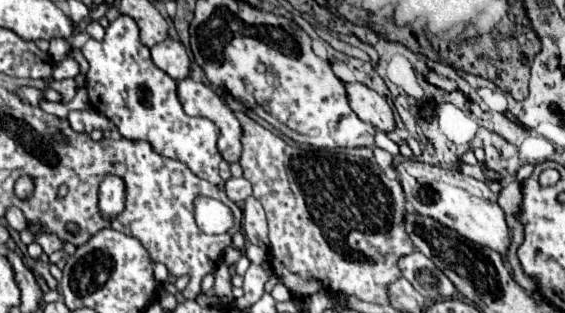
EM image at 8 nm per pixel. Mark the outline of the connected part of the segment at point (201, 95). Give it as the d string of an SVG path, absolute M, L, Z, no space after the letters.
M192 78L178 82L178 96L188 116L204 116L210 118L222 132L218 140L218 150L226 162L238 162L242 152L242 126L234 112L224 104L224 100L202 82L194 82Z

